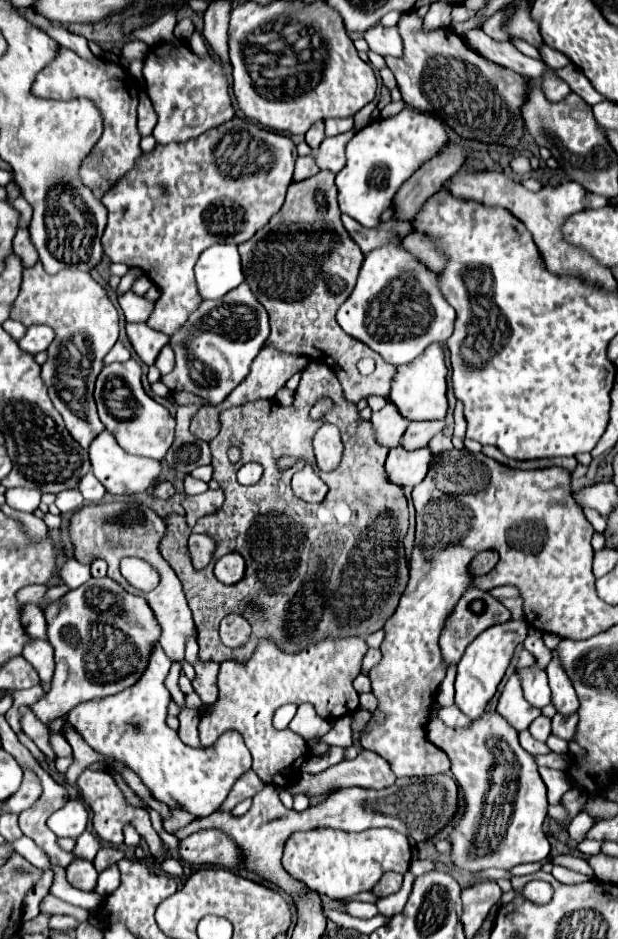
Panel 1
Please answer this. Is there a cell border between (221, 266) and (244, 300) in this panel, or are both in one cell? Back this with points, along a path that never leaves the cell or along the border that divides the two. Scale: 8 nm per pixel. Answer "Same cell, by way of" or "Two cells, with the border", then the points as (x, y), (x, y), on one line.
Two cells, with the border (203, 300), (218, 300), (245, 282)

